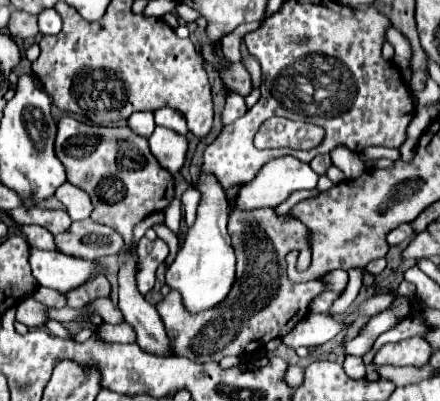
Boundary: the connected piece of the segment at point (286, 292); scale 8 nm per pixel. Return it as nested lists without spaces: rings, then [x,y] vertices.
[[[233,210],[229,216],[229,234],[233,240],[233,248],[237,254],[237,280],[229,296],[215,308],[203,312],[203,314],[189,314],[183,308],[179,292],[171,290],[167,296],[163,296],[155,308],[165,324],[167,336],[171,340],[171,354],[173,356],[185,356],[195,362],[219,362],[223,356],[241,356],[245,354],[245,348],[259,348],[261,342],[269,342],[275,338],[275,328],[283,326],[283,336],[293,330],[297,322],[303,320],[309,302],[323,292],[321,282],[309,282],[309,284],[293,284],[287,278],[287,266],[285,266],[285,254],[299,248],[305,250],[307,246],[307,228],[291,220],[287,216],[275,216],[273,210],[253,210],[253,212],[241,212]]]

